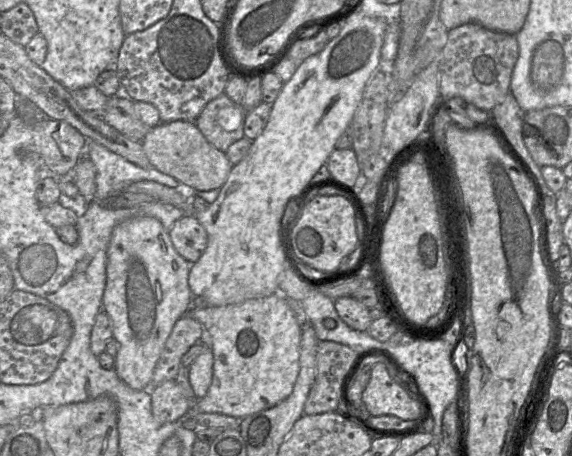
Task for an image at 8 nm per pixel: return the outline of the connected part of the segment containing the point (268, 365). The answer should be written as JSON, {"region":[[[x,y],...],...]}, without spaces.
{"region":[[[280,292],[273,295],[227,306],[210,305],[203,297],[194,296],[198,304],[186,313],[198,320],[205,329],[205,338],[213,351],[213,378],[205,397],[189,409],[185,417],[194,418],[198,413],[221,413],[243,419],[274,407],[292,393],[300,371],[302,329],[287,298]]]}

